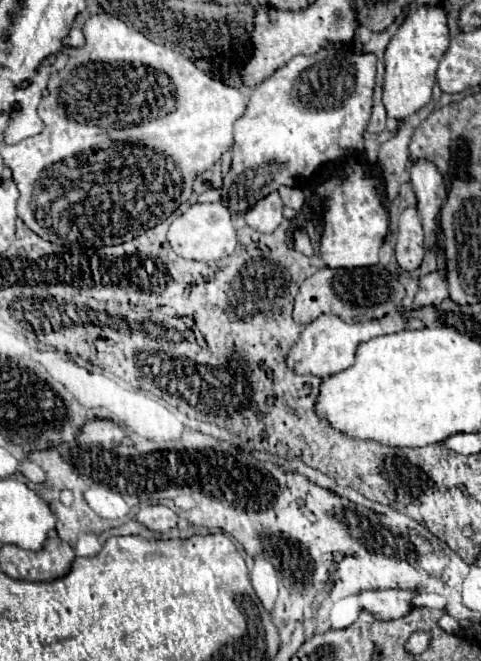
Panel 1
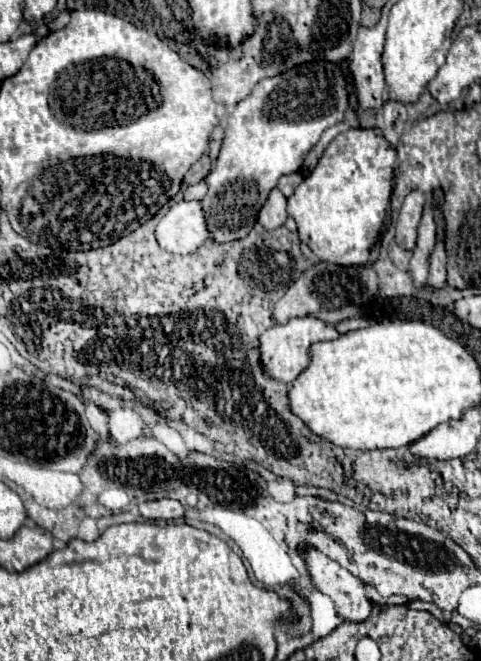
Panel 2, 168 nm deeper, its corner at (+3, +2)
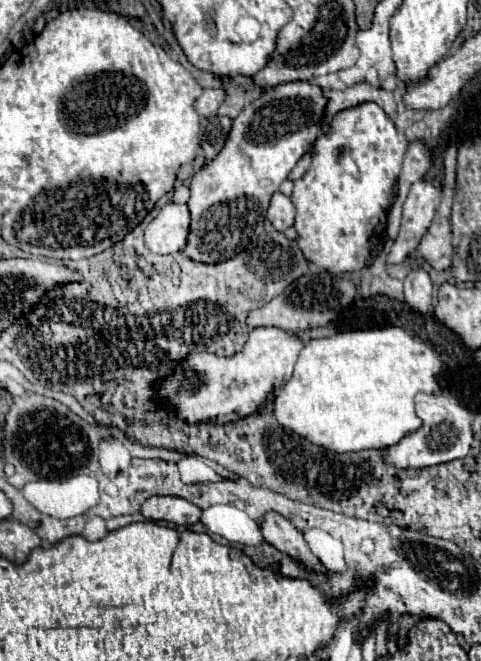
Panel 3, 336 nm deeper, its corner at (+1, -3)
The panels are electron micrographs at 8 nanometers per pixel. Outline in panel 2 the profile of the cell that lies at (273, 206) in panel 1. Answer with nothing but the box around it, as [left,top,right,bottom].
[258,188,288,228]

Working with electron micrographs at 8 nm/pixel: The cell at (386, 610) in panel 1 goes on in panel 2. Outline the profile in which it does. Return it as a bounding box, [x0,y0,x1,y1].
[298,546,374,622]

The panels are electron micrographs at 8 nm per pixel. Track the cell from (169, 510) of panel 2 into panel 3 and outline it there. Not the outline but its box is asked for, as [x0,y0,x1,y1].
[140,497,200,525]

